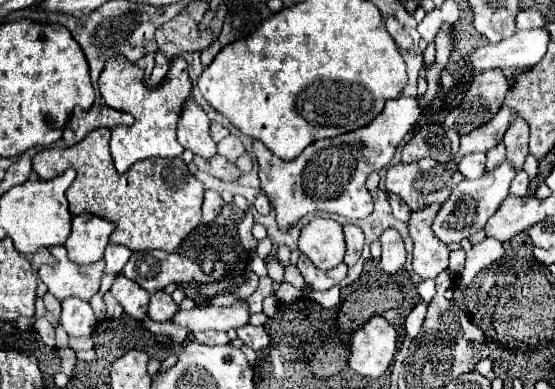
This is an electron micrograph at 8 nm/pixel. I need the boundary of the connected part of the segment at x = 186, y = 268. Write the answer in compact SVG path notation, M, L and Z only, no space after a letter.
M135 251L131 255L131 259L127 261L127 265L123 267L121 275L125 275L127 279L135 281L137 285L141 285L143 289L147 289L149 293L155 293L163 287L167 287L169 283L187 283L187 281L199 281L199 283L213 283L213 281L221 281L225 277L225 263L217 261L215 269L205 275L199 267L197 261L187 259L185 255L179 253L165 253L165 251Z

